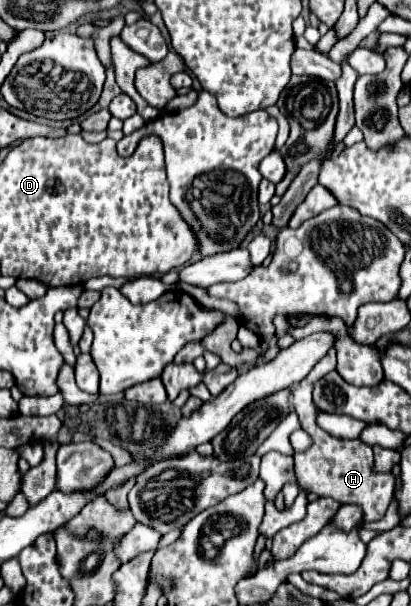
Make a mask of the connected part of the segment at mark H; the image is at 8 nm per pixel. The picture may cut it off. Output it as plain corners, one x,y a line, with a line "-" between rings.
334,347
314,365
310,375
298,383
298,387
292,393
292,407
298,413
302,421
302,429
312,437
312,447
294,453
294,467
296,467
296,477
298,485
320,495
320,497
332,497
338,499
338,503
354,503
362,509
362,521
378,521
384,517
388,505
390,505
390,477
394,477
390,471
388,473
376,473
374,471
374,455
372,447
362,443
360,439
336,439
328,435
324,429
316,425
316,405
312,403
312,387
314,381
324,377
326,373
334,371
336,363
336,351

